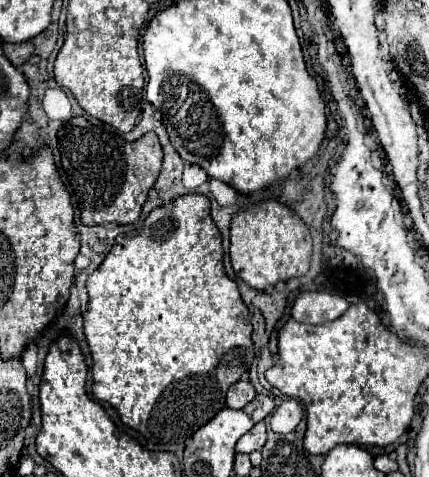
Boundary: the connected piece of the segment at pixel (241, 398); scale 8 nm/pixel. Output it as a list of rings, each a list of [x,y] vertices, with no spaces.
[[[248,380],[234,382],[234,384],[228,388],[228,394],[226,394],[226,406],[240,410],[240,408],[244,408],[246,402],[250,402],[254,396],[256,396],[256,390],[254,390],[254,386],[252,386]]]

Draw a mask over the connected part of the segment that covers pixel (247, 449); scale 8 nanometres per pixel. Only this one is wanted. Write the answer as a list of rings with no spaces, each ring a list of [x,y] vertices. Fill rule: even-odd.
[[[258,422],[250,432],[246,432],[238,442],[236,442],[236,452],[250,454],[254,450],[260,450],[266,442],[266,424]]]

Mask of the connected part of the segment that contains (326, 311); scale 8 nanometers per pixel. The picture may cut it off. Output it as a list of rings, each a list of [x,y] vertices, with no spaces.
[[[302,292],[292,306],[292,318],[304,324],[322,324],[340,318],[348,310],[348,306],[350,304],[336,294]]]

